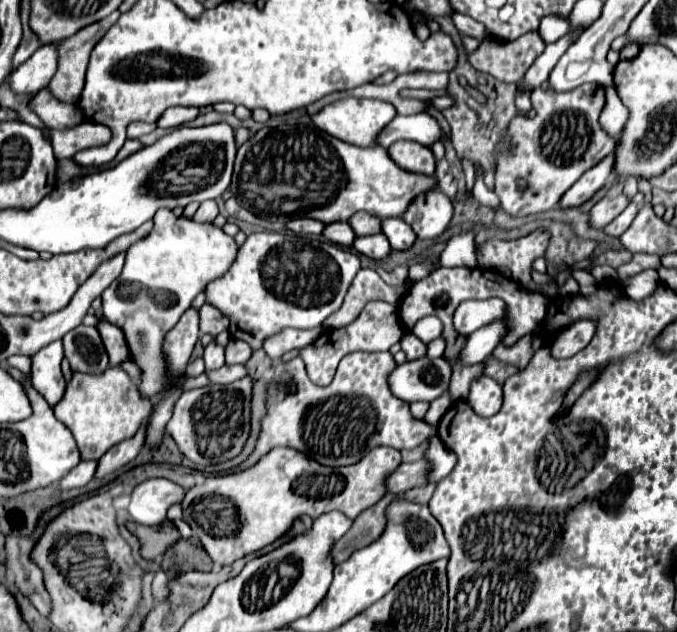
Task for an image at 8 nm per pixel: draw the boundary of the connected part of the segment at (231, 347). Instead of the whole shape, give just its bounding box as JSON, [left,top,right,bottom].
[226,339,252,363]

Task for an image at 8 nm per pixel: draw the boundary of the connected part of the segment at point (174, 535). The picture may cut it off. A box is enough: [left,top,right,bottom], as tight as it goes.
[128,521,180,561]

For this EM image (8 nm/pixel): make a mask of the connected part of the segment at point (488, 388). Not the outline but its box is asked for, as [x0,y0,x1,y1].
[468,375,502,417]

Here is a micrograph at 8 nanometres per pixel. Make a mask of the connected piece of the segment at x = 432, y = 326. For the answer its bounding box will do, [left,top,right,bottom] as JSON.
[412,317,442,343]

